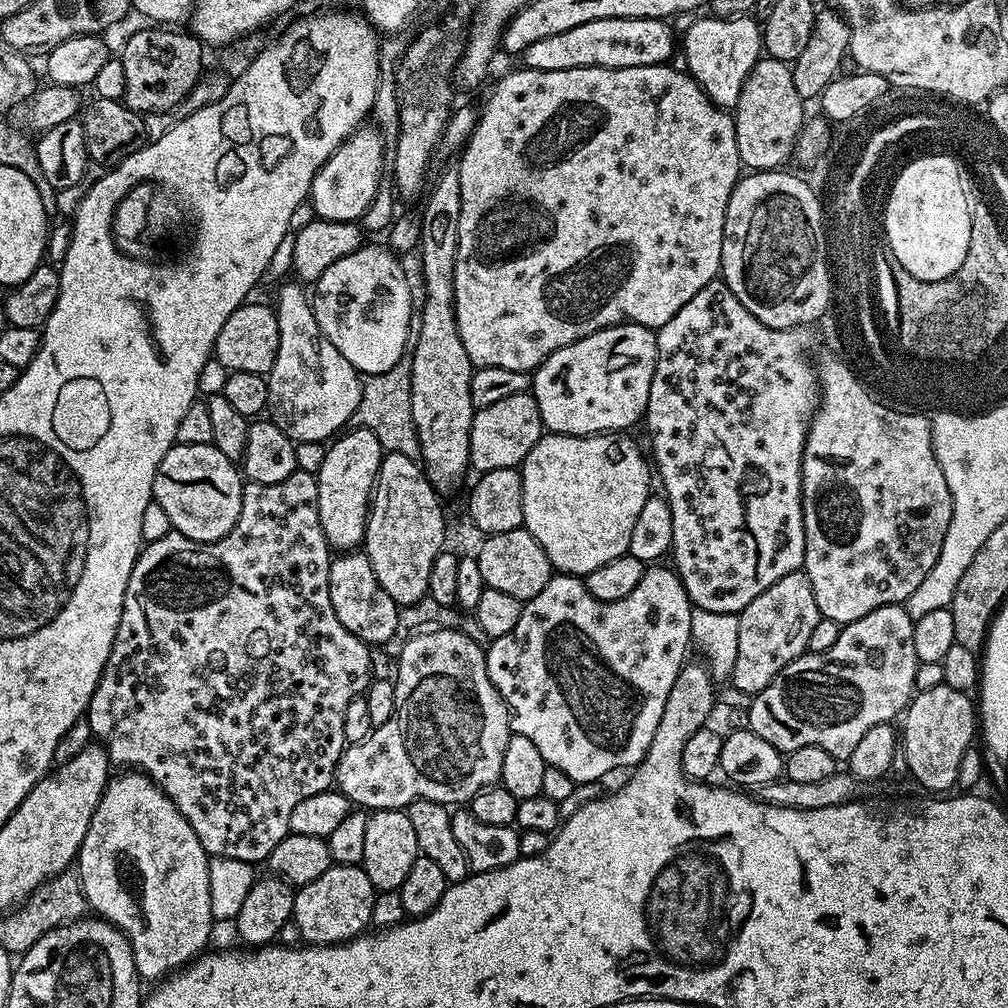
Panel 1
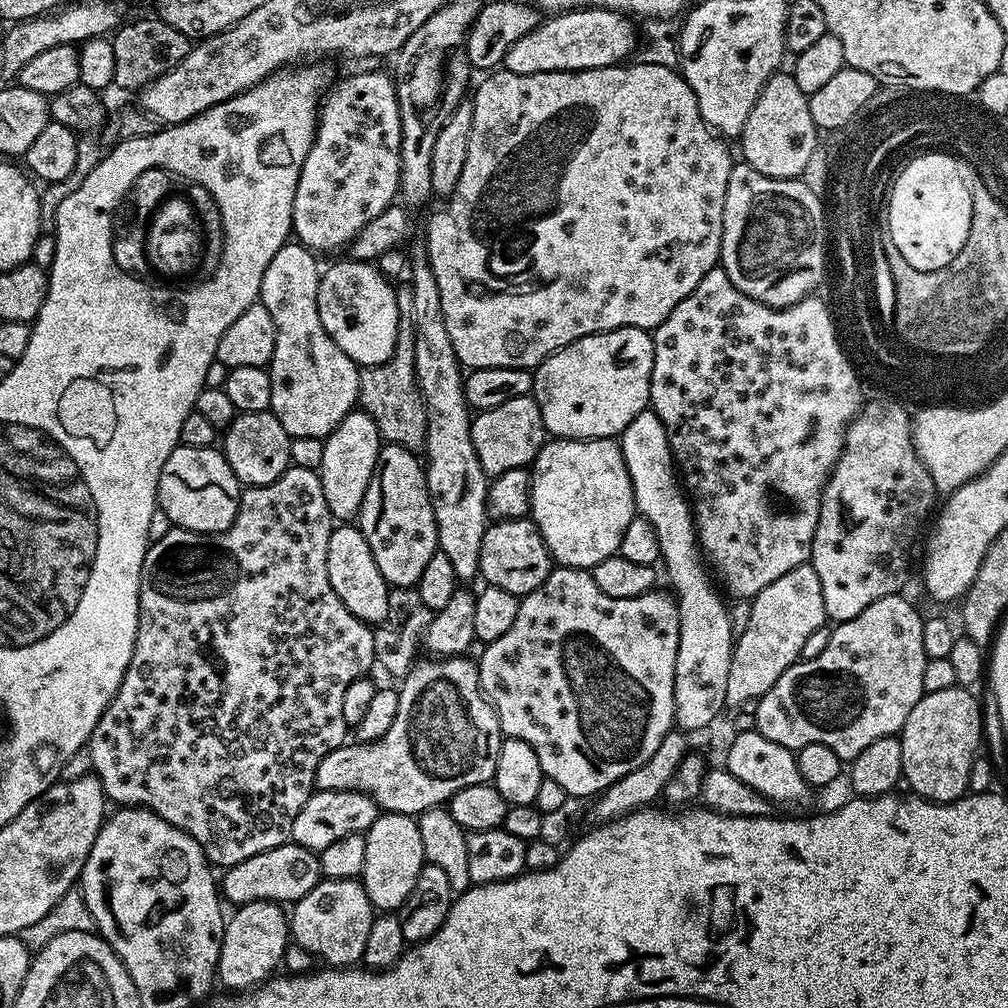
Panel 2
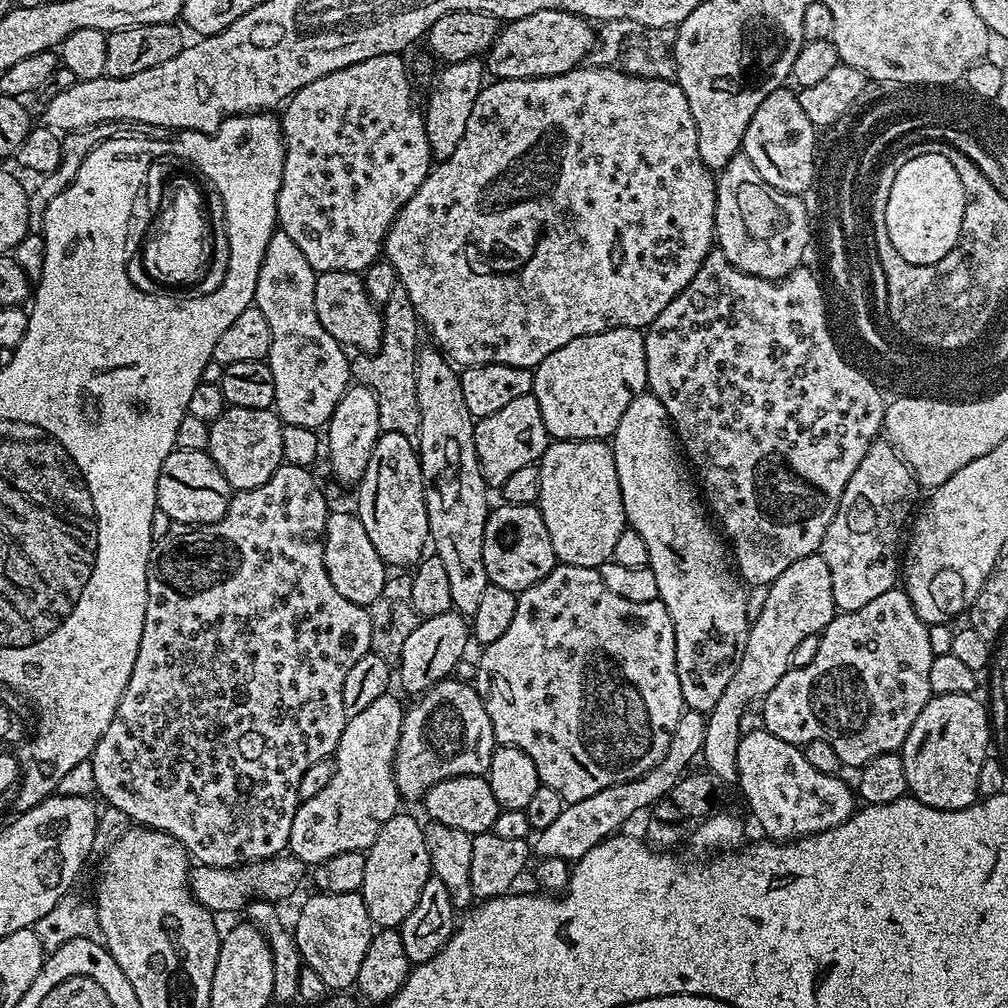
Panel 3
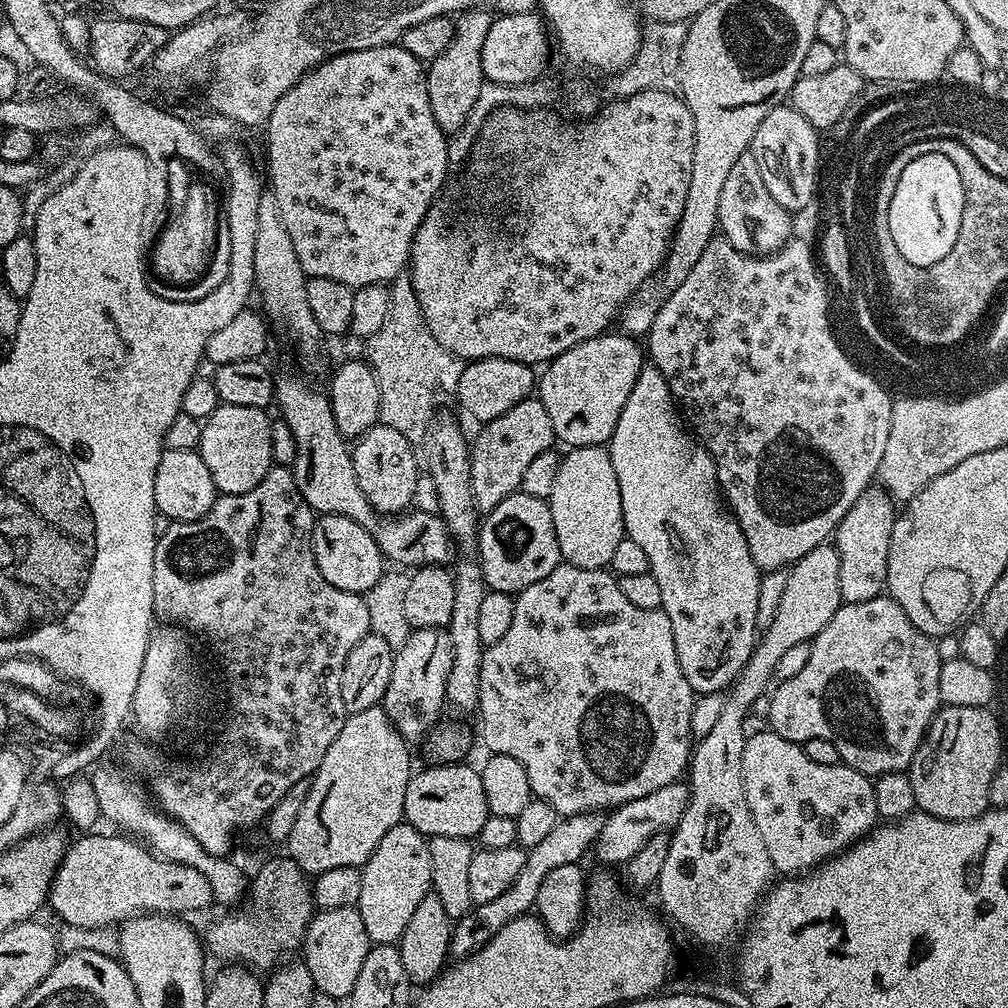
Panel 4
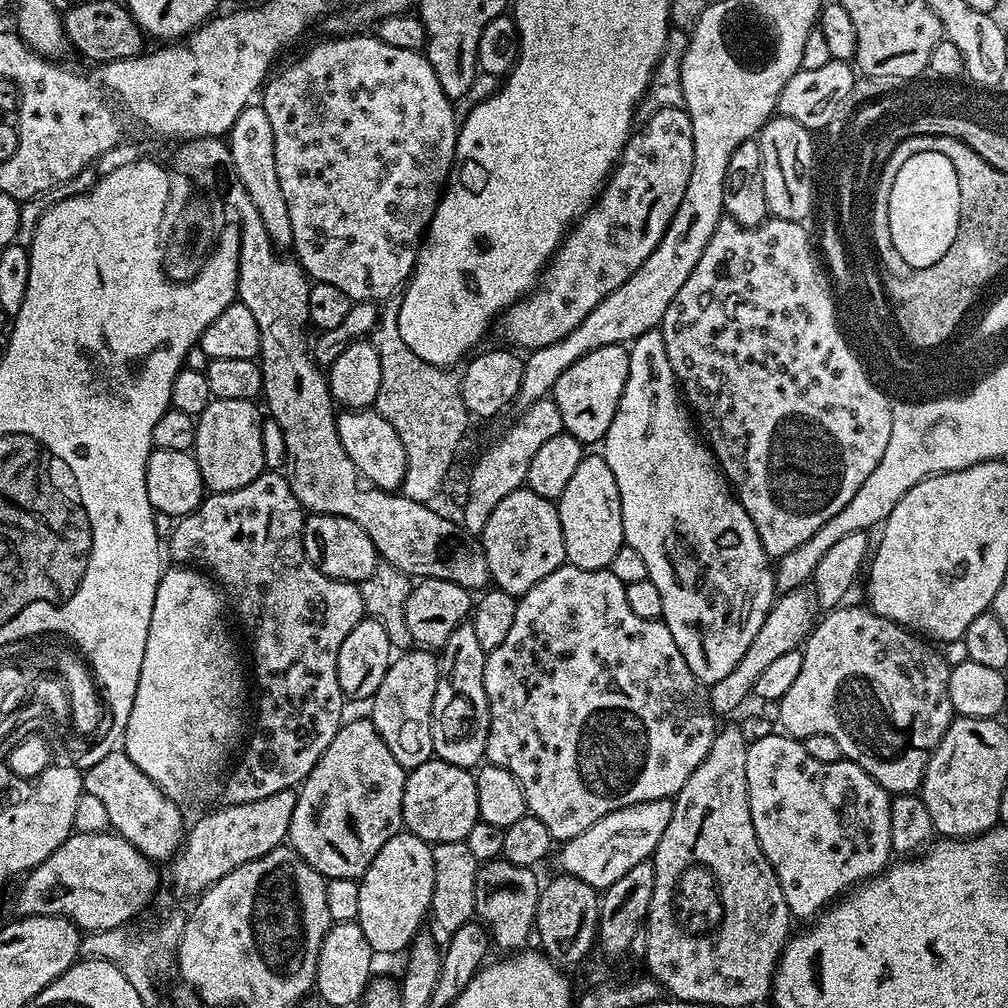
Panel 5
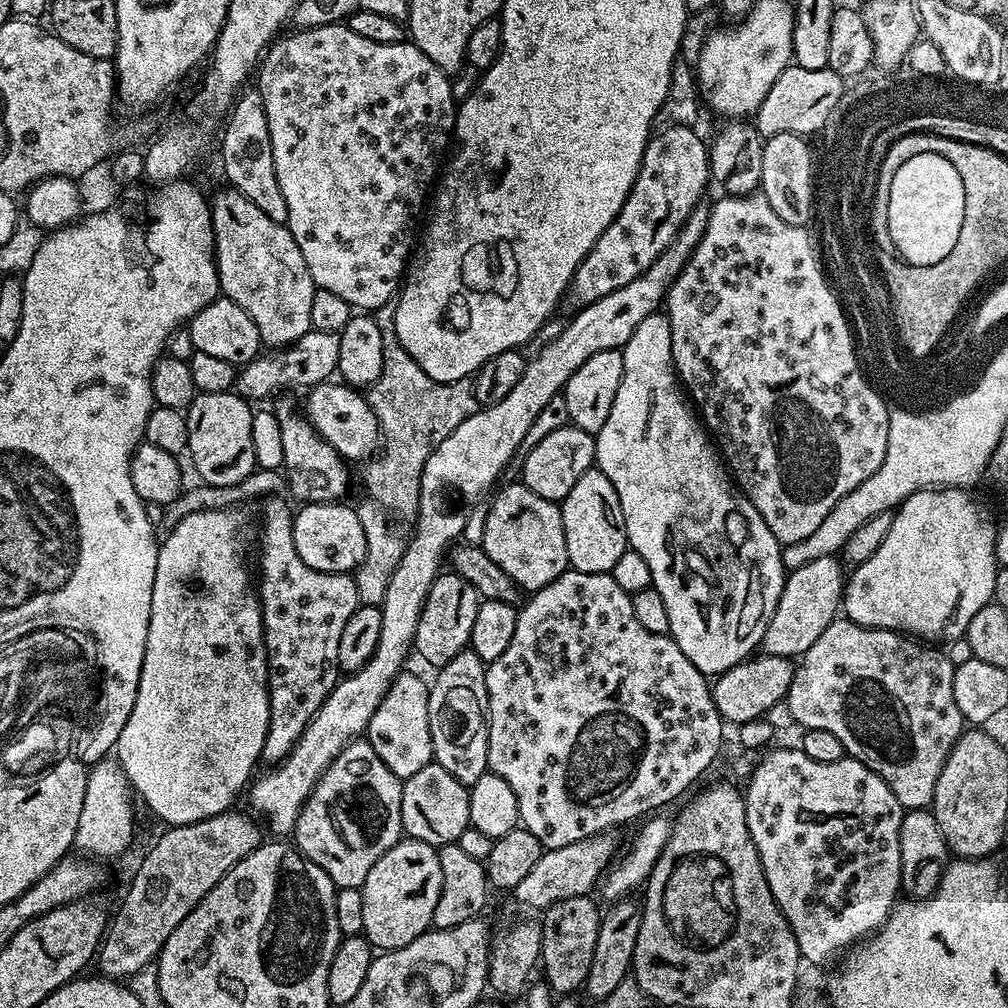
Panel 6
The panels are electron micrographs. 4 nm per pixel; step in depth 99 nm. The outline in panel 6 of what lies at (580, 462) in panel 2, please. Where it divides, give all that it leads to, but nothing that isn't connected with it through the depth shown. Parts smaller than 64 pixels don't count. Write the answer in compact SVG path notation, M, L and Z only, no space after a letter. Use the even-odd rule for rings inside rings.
M589 468L578 482L574 482L570 494L566 494L560 504L560 513L568 562L575 571L611 573L614 562L629 551L626 518L622 514L622 502L618 502L618 490L610 486L610 478L606 478L599 468Z

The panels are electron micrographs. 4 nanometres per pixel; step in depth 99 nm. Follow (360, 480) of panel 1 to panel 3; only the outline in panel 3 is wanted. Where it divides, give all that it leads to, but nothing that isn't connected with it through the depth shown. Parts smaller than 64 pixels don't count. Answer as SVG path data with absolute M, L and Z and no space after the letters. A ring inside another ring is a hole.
M353 383L342 394L338 406L334 406L334 414L326 425L326 460L332 463L332 472L344 484L359 485L366 474L366 462L370 462L370 454L379 438L380 419L378 418L378 398L364 384Z

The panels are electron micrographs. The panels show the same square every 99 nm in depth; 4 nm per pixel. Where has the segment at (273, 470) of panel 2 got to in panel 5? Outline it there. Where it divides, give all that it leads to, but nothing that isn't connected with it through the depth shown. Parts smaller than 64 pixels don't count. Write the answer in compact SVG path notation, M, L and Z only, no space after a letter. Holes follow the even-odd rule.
M213 398L196 421L194 455L209 493L238 490L265 471L262 458L262 426L265 417L259 403L238 398Z

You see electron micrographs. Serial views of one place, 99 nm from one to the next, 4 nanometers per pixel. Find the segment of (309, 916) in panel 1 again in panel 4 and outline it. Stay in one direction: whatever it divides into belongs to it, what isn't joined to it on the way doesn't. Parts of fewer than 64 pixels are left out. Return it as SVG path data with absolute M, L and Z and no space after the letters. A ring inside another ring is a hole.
M359 907L319 910L313 915L304 935L302 963L310 970L310 978L314 978L317 992L348 998L354 990L354 982L358 982L358 973L362 970L362 962L366 962L369 947L370 941Z

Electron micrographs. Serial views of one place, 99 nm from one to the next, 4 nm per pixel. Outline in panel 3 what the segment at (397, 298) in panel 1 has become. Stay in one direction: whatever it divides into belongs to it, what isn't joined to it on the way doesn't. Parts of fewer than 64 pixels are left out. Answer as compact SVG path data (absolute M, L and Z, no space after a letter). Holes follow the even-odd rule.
M321 272L316 277L314 286L314 306L318 310L318 318L326 330L337 342L347 346L349 349L357 348L355 351L360 354L377 352L380 349L380 339L384 333L384 322L381 309L370 298L363 279L354 272Z

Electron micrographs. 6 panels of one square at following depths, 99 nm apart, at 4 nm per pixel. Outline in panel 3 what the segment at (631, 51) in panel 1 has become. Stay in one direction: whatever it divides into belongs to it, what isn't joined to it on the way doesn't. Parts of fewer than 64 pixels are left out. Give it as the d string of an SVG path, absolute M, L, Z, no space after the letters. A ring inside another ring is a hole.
M538 10L538 14L503 25L487 53L486 64L498 80L537 80L543 76L561 76L581 67L596 47L597 29L584 17L562 10Z

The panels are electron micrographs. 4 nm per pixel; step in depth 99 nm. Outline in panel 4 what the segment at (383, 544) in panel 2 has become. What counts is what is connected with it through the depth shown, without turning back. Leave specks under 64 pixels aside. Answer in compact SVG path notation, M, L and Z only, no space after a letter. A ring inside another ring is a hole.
M377 422L376 425L351 445L354 470L358 474L358 486L362 486L362 494L381 514L400 514L413 507L412 499L416 496L416 483L420 480L420 468L416 465L416 452L413 441L407 440L394 426L386 426Z

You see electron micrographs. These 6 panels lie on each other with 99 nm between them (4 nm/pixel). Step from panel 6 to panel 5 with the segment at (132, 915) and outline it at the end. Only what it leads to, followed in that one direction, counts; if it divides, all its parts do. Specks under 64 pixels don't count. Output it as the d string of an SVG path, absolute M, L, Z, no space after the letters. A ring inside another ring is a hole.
M291 788L278 790L270 798L258 798L245 804L225 803L217 812L208 812L196 825L187 829L180 851L172 857L172 884L184 896L199 897L211 884L217 884L230 870L238 870L254 858L270 854L288 839L290 818L294 818L296 792Z

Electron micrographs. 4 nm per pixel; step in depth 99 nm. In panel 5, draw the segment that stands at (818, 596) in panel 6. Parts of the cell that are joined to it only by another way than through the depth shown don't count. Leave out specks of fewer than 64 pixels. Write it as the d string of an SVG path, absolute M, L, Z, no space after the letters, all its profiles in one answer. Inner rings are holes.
M807 587L798 588L793 592L783 593L773 603L771 610L766 614L766 618L762 622L762 626L758 626L758 634L754 634L754 642L750 642L750 646L746 646L746 654L742 654L742 658L738 658L738 666L734 666L734 670L730 670L730 674L726 674L726 678L722 678L718 682L714 682L708 688L708 701L712 707L713 713L717 717L723 718L728 716L744 699L749 695L753 695L758 678L766 669L768 669L781 654L790 654L797 651L808 639L808 635L812 633L814 627L814 616L812 620L812 608L817 607L815 595Z

